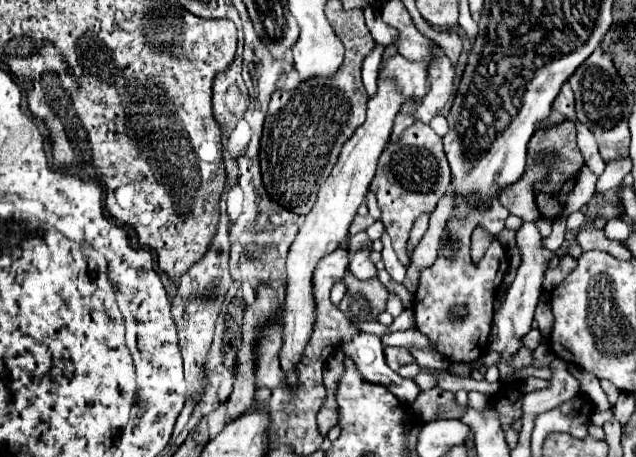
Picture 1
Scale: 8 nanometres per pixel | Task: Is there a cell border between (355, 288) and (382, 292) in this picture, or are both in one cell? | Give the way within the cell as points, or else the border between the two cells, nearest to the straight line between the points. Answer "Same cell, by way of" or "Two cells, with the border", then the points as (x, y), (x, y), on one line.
Same cell, by way of (369, 291)

